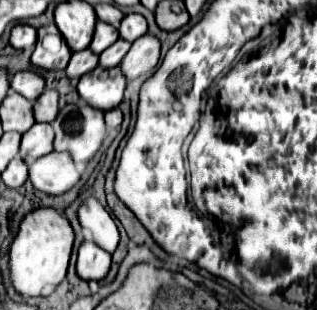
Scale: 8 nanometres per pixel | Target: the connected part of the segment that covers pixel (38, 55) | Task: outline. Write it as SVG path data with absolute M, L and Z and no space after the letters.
M55 24L41 26L37 30L37 44L31 56L33 66L47 68L47 70L63 70L71 58L71 50L63 40L61 32Z

